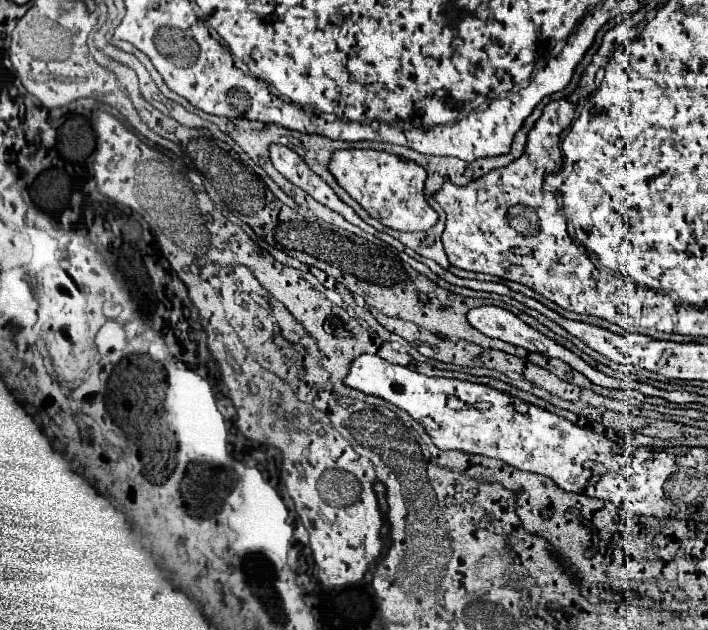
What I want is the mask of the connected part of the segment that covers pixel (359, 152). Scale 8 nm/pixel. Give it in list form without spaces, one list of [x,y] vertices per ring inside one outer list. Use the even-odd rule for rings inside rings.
[[[345,149],[335,151],[329,171],[339,185],[377,221],[397,231],[423,231],[437,223],[435,209],[423,195],[425,169],[413,161],[401,159],[391,153],[373,149]]]

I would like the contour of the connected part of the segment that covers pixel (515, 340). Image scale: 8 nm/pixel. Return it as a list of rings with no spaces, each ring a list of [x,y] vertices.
[[[483,305],[483,307],[475,307],[475,309],[471,309],[469,311],[469,315],[467,315],[467,319],[469,319],[469,323],[477,329],[477,331],[481,331],[483,335],[487,335],[487,337],[495,337],[495,339],[501,339],[501,341],[507,341],[507,343],[513,343],[513,345],[517,345],[517,347],[523,347],[523,349],[527,349],[529,353],[541,353],[541,355],[547,355],[547,357],[557,357],[557,359],[561,359],[561,361],[565,361],[565,363],[569,363],[571,367],[575,367],[579,373],[583,373],[591,383],[595,383],[595,385],[601,385],[601,387],[619,387],[619,389],[629,389],[629,387],[633,387],[633,389],[639,389],[639,391],[647,391],[647,389],[651,389],[651,395],[659,395],[659,389],[655,389],[655,387],[649,387],[649,385],[645,385],[645,383],[623,383],[623,381],[619,381],[619,379],[613,379],[613,377],[609,377],[609,375],[605,375],[605,373],[601,373],[601,371],[597,371],[597,369],[593,369],[591,365],[587,365],[581,357],[577,357],[573,351],[569,351],[569,349],[565,349],[565,347],[561,347],[559,343],[555,343],[553,339],[549,339],[547,335],[543,335],[543,333],[539,333],[537,329],[533,329],[533,327],[529,327],[527,323],[523,323],[517,315],[513,315],[511,311],[507,311],[507,309],[501,309],[501,307],[497,307],[497,305]]]

